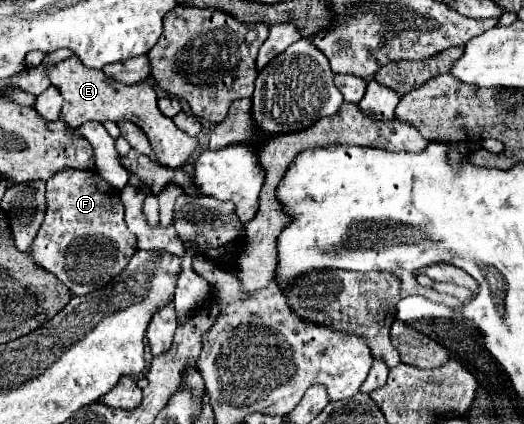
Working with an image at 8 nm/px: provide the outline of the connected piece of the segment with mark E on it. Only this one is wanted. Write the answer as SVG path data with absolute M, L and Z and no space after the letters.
M69 57L61 63L57 63L55 67L49 69L49 79L55 87L59 87L59 91L63 93L65 101L63 101L63 109L61 109L61 117L71 125L71 127L81 127L87 121L131 121L135 125L139 125L145 135L149 137L149 143L157 155L157 161L165 167L181 167L187 163L189 155L193 155L195 147L197 147L197 139L189 137L187 133L179 131L175 127L175 123L161 115L159 107L157 107L157 95L155 89L151 87L151 83L135 83L135 85L123 85L117 83L113 79L109 79L103 71L93 71L83 67L83 63L75 57Z

